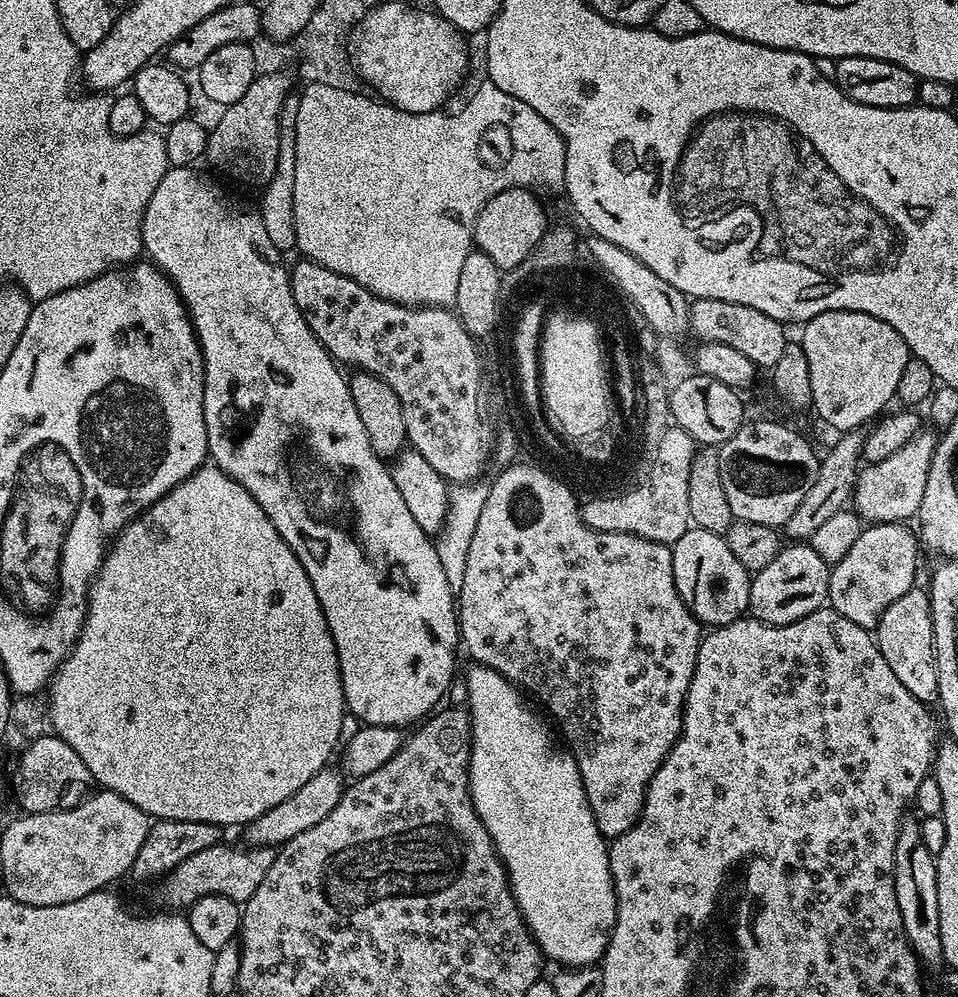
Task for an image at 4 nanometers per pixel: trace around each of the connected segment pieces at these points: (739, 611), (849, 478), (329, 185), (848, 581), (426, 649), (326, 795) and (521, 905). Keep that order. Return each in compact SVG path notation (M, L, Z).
M692 526L676 544L671 545L671 549L674 586L701 625L720 628L741 619L749 611L750 573L734 554L730 554L730 546L726 546L722 536Z
M863 427L840 432L837 440L832 444L832 449L820 456L820 469L810 490L806 490L806 498L802 498L802 502L798 502L798 506L794 506L794 514L790 514L790 518L786 518L782 522L783 535L787 539L789 536L789 541L811 541L814 530L818 530L834 514L845 511L856 487L856 473L862 467L865 435Z
M352 71L350 73L350 88L338 89L334 86L309 83L296 104L296 141L294 142L294 230L296 231L296 248L299 255L306 260L313 260L326 270L334 270L334 274L342 274L370 290L374 295L395 304L405 306L427 306L430 308L448 308L455 305L458 294L458 277L462 271L462 262L473 251L474 241L472 231L476 225L478 214L494 194L502 194L507 188L521 186L536 186L532 184L545 184L548 188L559 189L564 183L564 167L566 166L566 150L564 140L526 102L518 102L510 94L498 90L491 82L475 85L476 100L468 103L468 112L460 112L460 116L400 116L393 104L379 99L371 100L364 97L356 82L369 83L363 73Z
M907 523L887 525L888 532L888 548L876 548L872 552L872 568L864 568L861 572L856 572L853 576L833 575L829 582L827 603L838 614L842 614L842 618L850 618L850 622L854 622L858 626L875 630L878 622L882 618L882 614L886 614L886 610L890 610L890 606L894 606L894 602L898 602L898 598L902 598L902 594L906 594L917 583L916 580L916 559L922 553L921 545L918 543L918 536L915 531L908 529Z
M192 176L185 184L171 184L165 179L158 182L158 187L146 206L140 238L146 256L148 252L147 259L176 287L200 340L200 353L204 355L204 417L211 463L237 480L259 502L262 510L266 510L266 518L274 522L274 530L282 534L286 546L290 546L298 562L302 562L310 578L310 586L314 586L314 594L318 594L320 609L338 650L347 711L351 715L353 712L364 726L373 724L404 730L407 729L407 724L419 725L437 707L435 704L447 694L448 687L452 684L452 675L456 672L456 648L458 652L461 647L458 604L450 590L450 582L446 582L446 574L442 571L442 562L438 559L433 537L424 532L418 522L414 522L406 501L402 499L402 494L398 494L398 486L394 486L389 465L370 446L366 426L362 426L362 418L358 418L358 410L354 410L354 398L350 398L348 380L340 373L343 372L341 365L333 360L322 342L318 342L306 318L298 310L292 293L289 269L286 264L284 268L280 261L283 260L281 252L266 235L266 226L262 226L259 211L252 209L251 212L248 208L232 204L231 198L218 185L212 184L208 176Z
M332 766L323 768L321 772L314 774L314 778L310 778L310 782L306 782L306 786L302 786L302 790L294 790L294 794L286 798L286 802L278 802L278 806L270 806L266 814L243 825L243 843L254 848L279 849L281 844L290 842L290 838L298 838L302 830L310 830L310 826L318 826L318 822L322 822L322 818L326 818L326 814L330 814L330 810L338 806L346 787L345 777L343 775L340 777L334 768Z
M472 666L468 677L464 680L464 688L468 691L468 704L466 711L468 719L472 722L472 749L468 759L468 789L472 795L472 805L478 814L478 818L486 826L492 843L496 846L496 853L504 864L504 871L508 873L508 884L512 888L512 897L516 900L518 910L524 916L524 924L541 953L548 956L556 966L569 968L582 968L592 966L603 957L608 948L608 938L612 935L612 927L616 924L616 891L612 881L612 871L608 865L608 849L605 837L601 836L598 826L594 822L594 814L590 810L590 802L586 798L584 783L580 777L580 771L576 765L571 751L565 750L559 743L552 741L552 732L544 725L545 717L535 712L526 701L523 700L521 689L511 684L502 674L498 674L493 668Z

